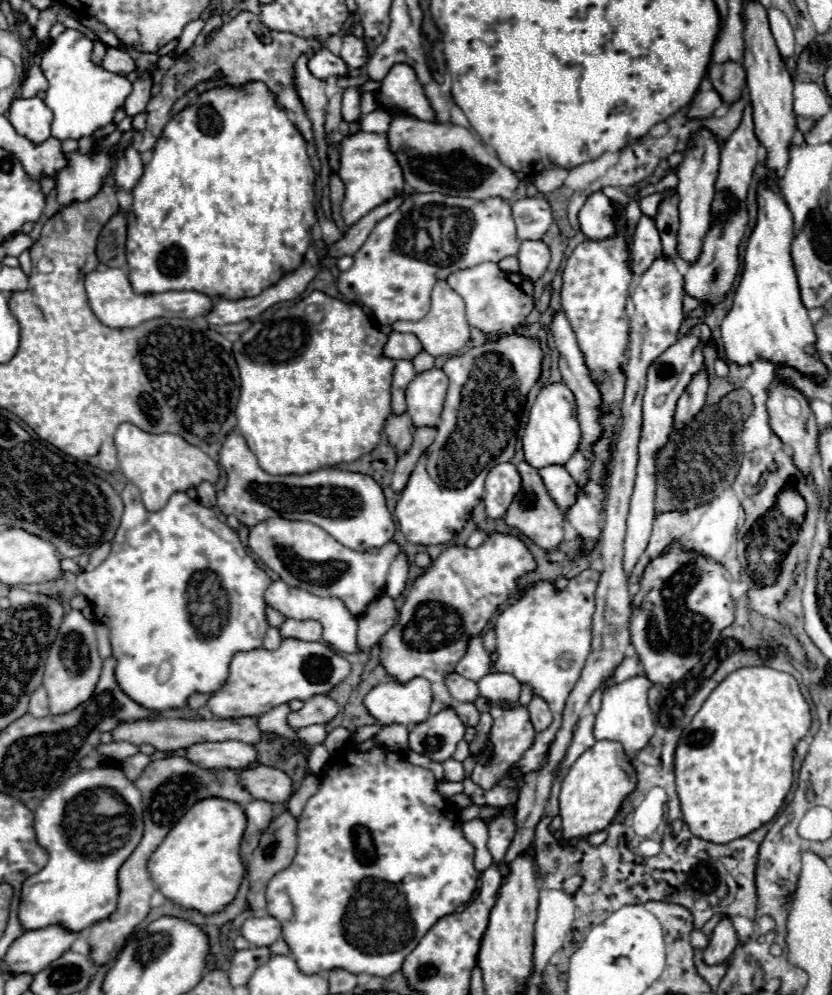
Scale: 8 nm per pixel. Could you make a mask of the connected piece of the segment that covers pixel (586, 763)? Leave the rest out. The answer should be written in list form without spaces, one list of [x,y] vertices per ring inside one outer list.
[[[596,741],[570,767],[560,789],[560,817],[564,839],[578,839],[606,829],[618,813],[622,801],[636,787],[636,771],[620,743]]]

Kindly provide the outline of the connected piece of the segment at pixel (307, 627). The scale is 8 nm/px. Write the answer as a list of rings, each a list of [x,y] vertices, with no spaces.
[[[286,619],[284,625],[280,627],[280,635],[294,637],[300,641],[320,641],[322,639],[322,625],[314,619],[306,619],[306,621]]]

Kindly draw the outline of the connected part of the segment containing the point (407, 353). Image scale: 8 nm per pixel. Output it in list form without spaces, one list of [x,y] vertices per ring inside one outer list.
[[[390,333],[388,343],[384,347],[384,355],[400,361],[400,359],[414,359],[416,353],[422,351],[422,345],[416,335],[410,333]]]

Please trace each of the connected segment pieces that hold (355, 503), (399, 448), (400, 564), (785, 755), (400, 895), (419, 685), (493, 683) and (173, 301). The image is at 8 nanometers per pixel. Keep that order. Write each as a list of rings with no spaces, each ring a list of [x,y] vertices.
[[[236,431],[224,437],[218,463],[226,471],[226,487],[218,491],[218,509],[224,515],[234,515],[246,527],[254,527],[270,517],[310,521],[356,551],[382,547],[394,537],[396,527],[386,507],[384,493],[370,475],[336,467],[324,467],[306,475],[270,475],[260,469],[244,437]]]
[[[404,413],[404,415],[392,415],[384,427],[386,435],[388,435],[388,441],[390,445],[396,449],[398,455],[406,453],[412,445],[412,433],[414,433],[414,425],[410,421],[410,417]]]
[[[400,553],[392,565],[390,565],[390,573],[388,573],[388,583],[386,583],[386,595],[390,595],[392,599],[398,599],[398,595],[402,595],[402,591],[406,589],[406,581],[408,581],[408,559],[404,553]]]
[[[744,667],[730,673],[708,695],[700,711],[680,735],[676,747],[676,791],[682,817],[692,835],[712,843],[730,843],[774,819],[792,787],[794,745],[808,733],[808,729],[810,707],[790,673],[770,667]]]
[[[370,739],[362,745],[350,745],[334,763],[328,767],[328,771],[322,775],[322,785],[316,795],[312,795],[304,807],[304,813],[298,821],[298,851],[292,861],[292,865],[278,875],[272,877],[268,883],[266,891],[266,901],[268,901],[268,915],[276,917],[282,923],[282,937],[288,943],[298,967],[302,973],[312,975],[312,973],[326,973],[330,969],[348,969],[350,973],[368,973],[368,975],[378,975],[378,977],[388,977],[396,971],[402,969],[402,963],[408,953],[416,949],[420,939],[430,931],[430,927],[444,915],[450,915],[456,911],[456,907],[464,905],[478,883],[480,873],[474,869],[474,847],[466,841],[462,835],[458,817],[454,817],[452,807],[448,801],[436,791],[436,777],[430,769],[412,765],[406,761],[404,755],[398,755],[396,751],[386,749],[380,745],[376,739]]]
[[[416,677],[408,683],[390,679],[378,683],[364,697],[364,705],[380,725],[422,723],[430,715],[432,689],[426,679]]]
[[[488,673],[478,681],[480,695],[492,703],[516,703],[520,695],[520,681],[508,673]]]
[[[100,267],[86,277],[86,293],[88,293],[88,301],[90,301],[94,315],[104,325],[116,327],[116,329],[138,327],[140,323],[154,319],[154,317],[162,317],[162,315],[164,317],[182,317],[182,319],[202,317],[216,303],[216,297],[210,297],[200,291],[166,291],[166,293],[138,295],[138,293],[134,293],[126,273],[122,273],[120,269],[106,269],[106,267]]]

